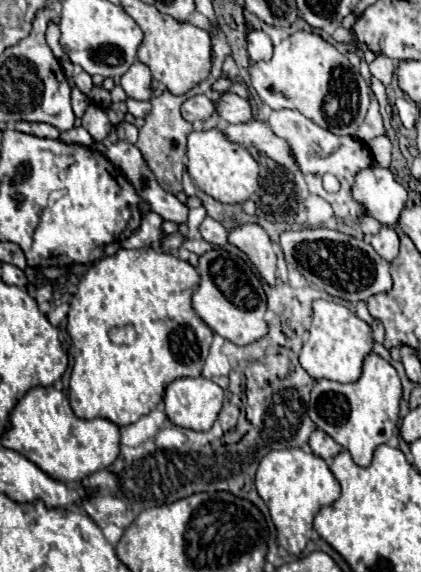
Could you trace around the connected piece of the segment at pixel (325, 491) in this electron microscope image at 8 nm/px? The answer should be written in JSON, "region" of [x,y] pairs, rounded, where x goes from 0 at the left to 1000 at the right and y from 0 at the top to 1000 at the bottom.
{"region":[[[717,783],[637,790],[618,804],[608,825],[608,857],[641,888],[641,902],[660,927],[660,951],[689,969],[713,969],[727,958],[741,934],[746,902],[760,888],[784,885],[808,867],[808,846],[779,811],[760,797],[722,790]]]}

